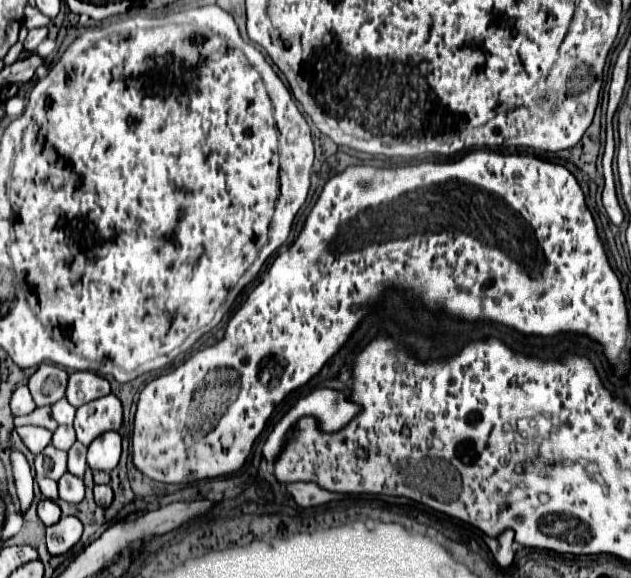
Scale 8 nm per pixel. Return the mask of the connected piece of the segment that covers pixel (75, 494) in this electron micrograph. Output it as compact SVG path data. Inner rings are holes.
M66 472L58 480L58 494L64 502L70 502L70 504L82 502L84 500L84 482L82 482L82 478L76 478L70 472Z

